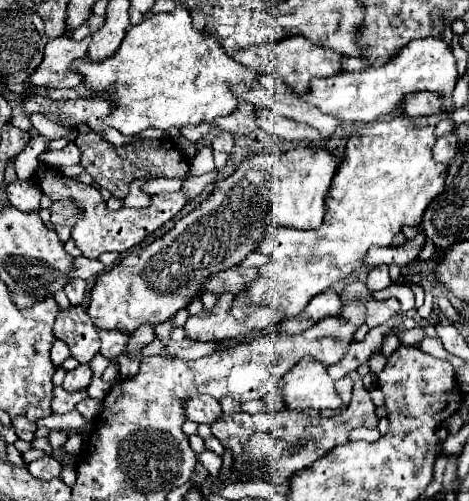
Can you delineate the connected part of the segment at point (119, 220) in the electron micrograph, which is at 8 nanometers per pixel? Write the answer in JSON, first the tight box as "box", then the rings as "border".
{"box":[35,165,189,259],"border":[[[39,165],[39,169],[35,171],[35,183],[41,187],[41,191],[45,191],[53,201],[57,199],[73,199],[83,207],[83,217],[77,221],[75,229],[73,229],[73,239],[77,243],[77,247],[83,251],[83,255],[87,259],[97,259],[101,253],[105,251],[117,251],[117,253],[125,253],[129,251],[133,245],[141,243],[147,235],[151,235],[153,231],[157,231],[163,223],[167,223],[173,215],[177,215],[183,205],[189,201],[189,197],[179,189],[175,193],[161,193],[153,197],[153,203],[145,209],[117,209],[111,211],[105,207],[105,201],[101,201],[101,193],[91,187],[91,185],[83,185],[71,177],[59,177],[51,167]]]}

